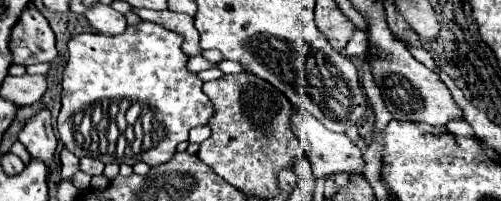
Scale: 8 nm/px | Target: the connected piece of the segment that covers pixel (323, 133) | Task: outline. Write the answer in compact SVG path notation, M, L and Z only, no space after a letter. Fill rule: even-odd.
M297 110L297 114L293 116L293 128L295 128L295 134L301 138L301 142L307 144L307 148L309 148L309 162L311 162L315 178L325 178L325 176L337 174L337 172L363 174L363 168L365 168L363 152L345 134L335 134L335 132L327 130L317 118L313 118L305 110Z

